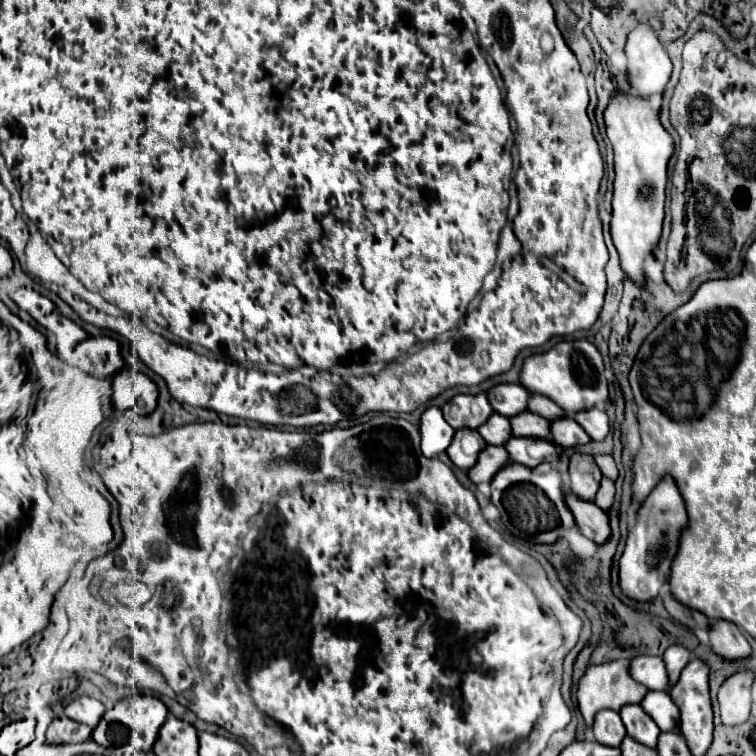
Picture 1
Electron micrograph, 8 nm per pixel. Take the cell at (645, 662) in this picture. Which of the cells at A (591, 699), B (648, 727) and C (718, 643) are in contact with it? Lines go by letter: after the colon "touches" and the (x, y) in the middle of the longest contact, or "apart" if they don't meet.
A: touches (633, 678)
B: apart
C: apart

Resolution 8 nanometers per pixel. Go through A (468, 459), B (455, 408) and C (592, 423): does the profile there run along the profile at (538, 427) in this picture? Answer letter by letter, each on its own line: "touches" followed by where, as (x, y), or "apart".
A: apart
B: apart
C: apart

